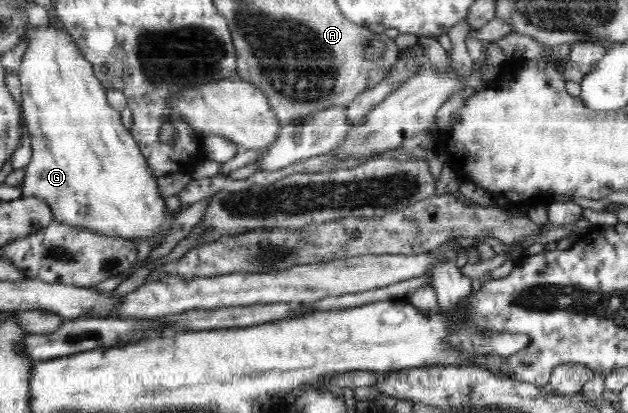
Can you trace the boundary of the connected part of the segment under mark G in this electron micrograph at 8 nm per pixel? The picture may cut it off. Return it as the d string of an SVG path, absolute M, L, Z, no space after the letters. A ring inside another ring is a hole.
M54 25L48 27L38 27L38 29L28 29L28 49L24 51L22 64L19 69L19 78L22 84L22 110L26 117L26 128L30 135L31 147L33 154L29 164L25 167L25 181L22 186L22 197L40 197L47 201L50 206L54 219L60 223L71 226L91 229L92 232L107 234L112 237L131 238L132 241L144 238L156 238L156 243L152 249L158 246L161 240L168 234L171 229L172 220L176 213L167 213L165 211L164 200L159 195L156 184L157 179L153 177L152 170L149 168L145 157L142 155L138 144L132 137L131 130L126 129L121 121L121 115L118 115L116 109L112 109L106 99L106 88L102 87L99 79L94 75L94 67L90 61L83 57L71 33L66 33L64 29L56 29Z

